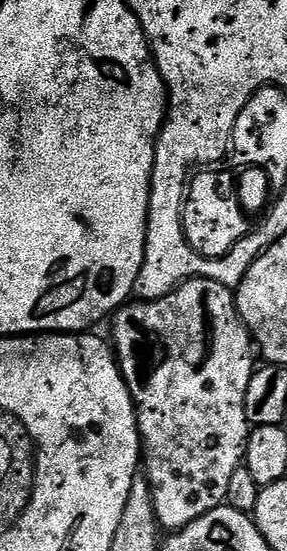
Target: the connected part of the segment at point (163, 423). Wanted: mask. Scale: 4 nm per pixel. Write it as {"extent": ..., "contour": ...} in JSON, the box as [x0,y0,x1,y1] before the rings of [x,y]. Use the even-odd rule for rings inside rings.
{"extent":[111,277,255,531],"contour":[[[206,277],[184,281],[154,301],[126,303],[112,321],[111,348],[137,409],[143,477],[151,487],[157,524],[162,530],[176,531],[226,504],[231,475],[242,468],[251,428],[244,400],[255,372],[255,342],[241,322],[234,290]]]}

